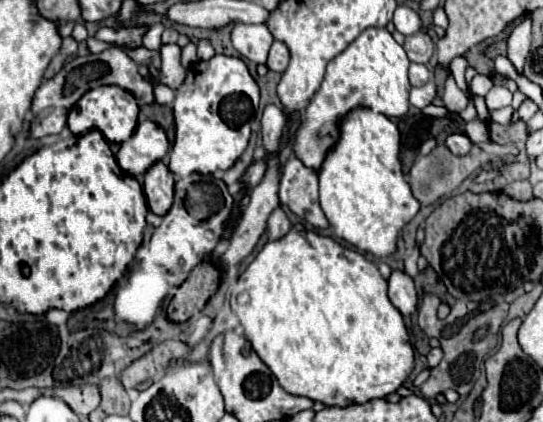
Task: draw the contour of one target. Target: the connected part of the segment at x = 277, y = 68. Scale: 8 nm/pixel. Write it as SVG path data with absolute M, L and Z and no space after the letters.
M273 42L269 56L267 56L267 68L273 72L285 72L289 64L289 50L285 48L283 42Z

